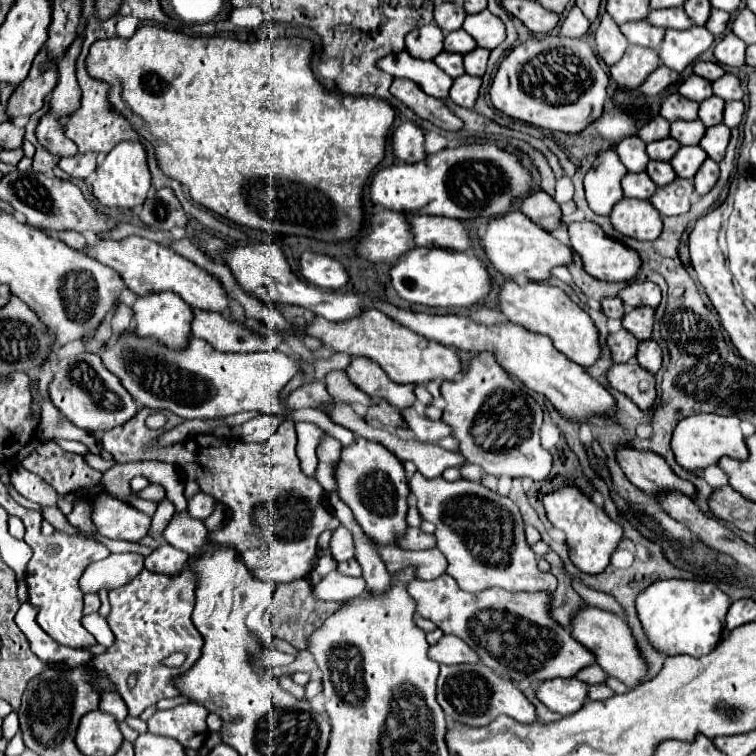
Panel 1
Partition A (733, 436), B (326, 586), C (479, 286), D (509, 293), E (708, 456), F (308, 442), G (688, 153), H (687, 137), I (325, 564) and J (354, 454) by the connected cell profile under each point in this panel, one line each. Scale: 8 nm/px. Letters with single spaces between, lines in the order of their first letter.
A E
B
C
D
F
G
H
I
J

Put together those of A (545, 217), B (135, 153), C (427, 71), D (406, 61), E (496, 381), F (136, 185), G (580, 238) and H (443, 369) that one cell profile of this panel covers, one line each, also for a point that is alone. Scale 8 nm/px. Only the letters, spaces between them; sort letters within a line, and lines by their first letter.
A
B F
C D
E
G
H

